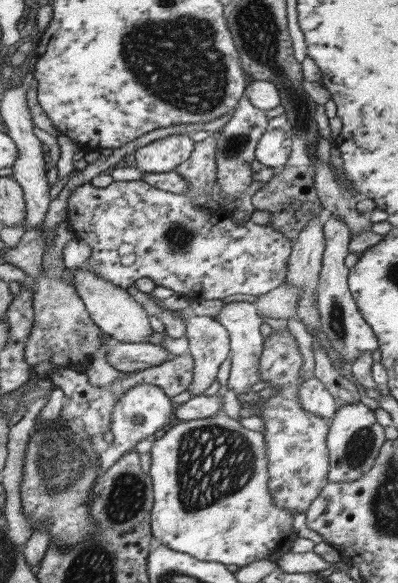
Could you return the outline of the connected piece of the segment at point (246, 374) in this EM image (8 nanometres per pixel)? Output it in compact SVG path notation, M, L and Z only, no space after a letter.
M238 300L223 304L215 320L227 330L229 336L230 369L227 388L231 388L236 395L244 394L249 391L249 386L259 381L258 359L263 345L263 338L258 331L261 318L256 314L255 306L252 303Z

